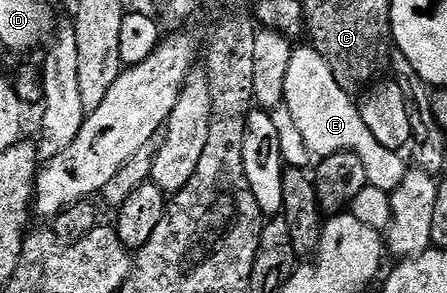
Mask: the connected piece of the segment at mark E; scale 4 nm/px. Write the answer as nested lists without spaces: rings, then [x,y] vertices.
[[[311,46],[297,47],[290,58],[290,67],[286,70],[284,83],[283,107],[290,110],[294,123],[298,126],[298,134],[306,138],[306,146],[313,157],[323,158],[339,152],[353,152],[362,158],[362,166],[368,171],[368,184],[378,186],[378,190],[391,193],[402,186],[402,178],[406,178],[410,164],[401,153],[394,148],[387,148],[370,134],[366,122],[362,122],[362,114],[357,101],[338,82],[334,82],[334,74],[330,74],[330,66],[326,66],[326,58],[318,54]]]

